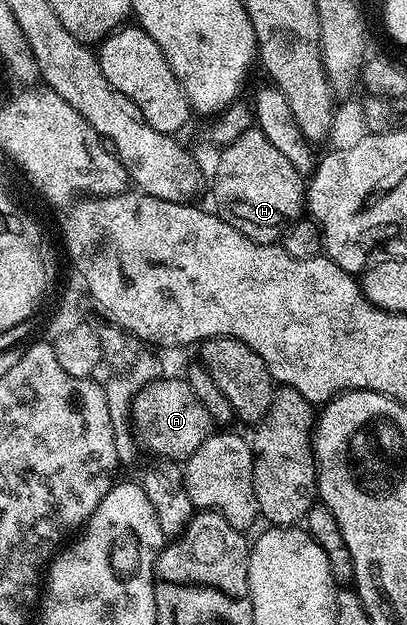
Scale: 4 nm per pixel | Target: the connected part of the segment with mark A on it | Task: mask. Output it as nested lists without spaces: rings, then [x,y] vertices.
[[[161,377],[147,383],[132,403],[132,417],[141,432],[148,431],[148,443],[157,451],[155,454],[165,459],[183,461],[190,458],[194,449],[198,449],[198,445],[202,445],[202,441],[206,441],[206,437],[214,431],[210,413],[191,391],[188,382],[180,377]]]

